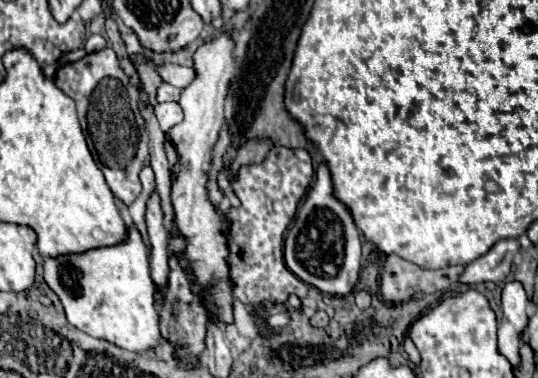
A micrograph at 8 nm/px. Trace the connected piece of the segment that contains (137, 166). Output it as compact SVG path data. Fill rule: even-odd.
M108 47L96 53L88 53L76 63L60 65L54 81L68 97L74 99L82 131L88 139L98 169L106 177L110 191L126 205L132 205L142 189L138 173L150 159L148 135L138 113L138 105L140 101L146 101L146 93L128 83L128 77L118 65L116 53Z

